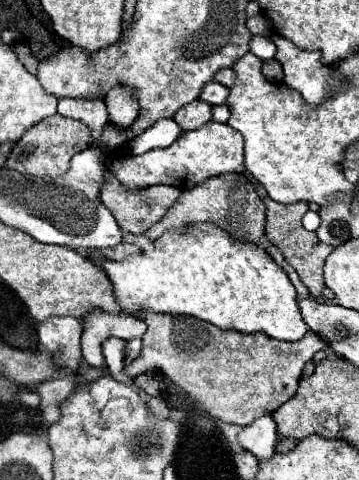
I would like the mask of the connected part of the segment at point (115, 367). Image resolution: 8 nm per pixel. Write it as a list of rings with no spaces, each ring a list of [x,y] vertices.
[[[110,337],[102,343],[102,353],[106,359],[106,369],[110,371],[110,375],[120,381],[120,371],[124,369],[124,341],[118,337]]]

